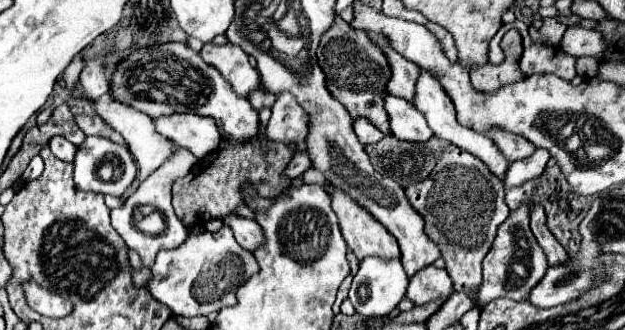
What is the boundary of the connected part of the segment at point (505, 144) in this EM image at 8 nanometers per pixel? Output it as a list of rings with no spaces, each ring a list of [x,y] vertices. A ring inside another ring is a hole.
[[[491,130],[491,134],[487,136],[497,144],[497,148],[507,156],[509,162],[525,160],[535,152],[535,146],[531,146],[531,142],[515,134],[503,134],[503,130]]]

